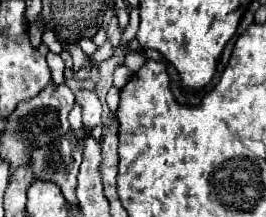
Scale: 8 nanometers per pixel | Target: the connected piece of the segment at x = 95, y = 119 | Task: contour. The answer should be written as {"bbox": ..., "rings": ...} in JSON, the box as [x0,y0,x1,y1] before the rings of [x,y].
{"bbox":[75,90,101,130],"rings":[[[81,90],[75,94],[75,100],[81,102],[81,108],[83,108],[83,126],[87,130],[93,130],[95,126],[99,126],[101,124],[101,102],[97,94],[89,90]]]}

